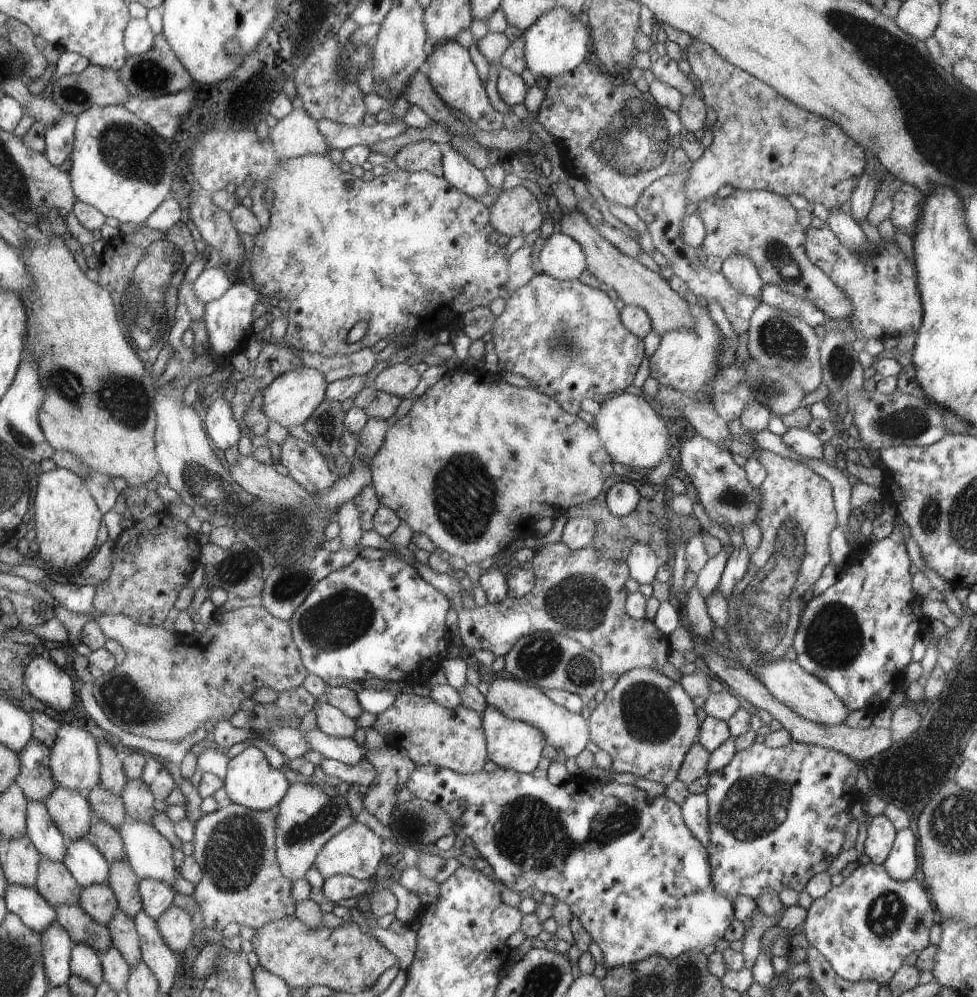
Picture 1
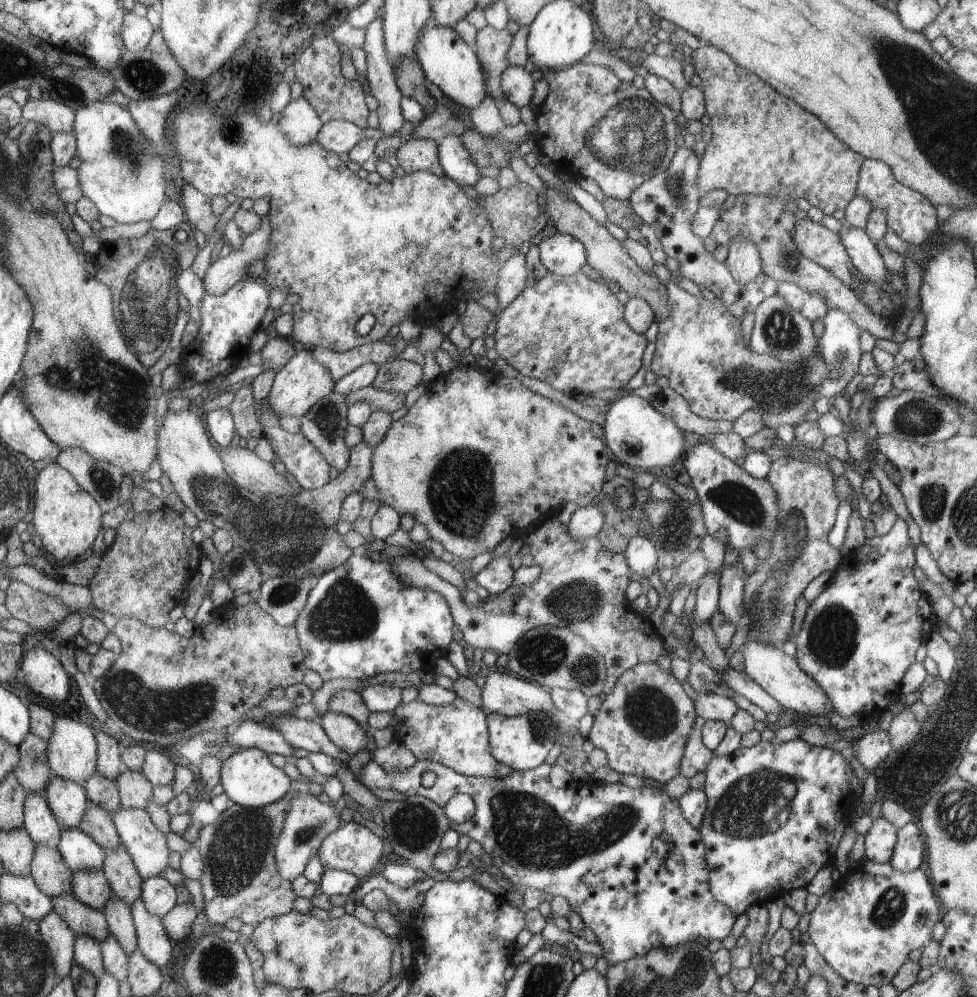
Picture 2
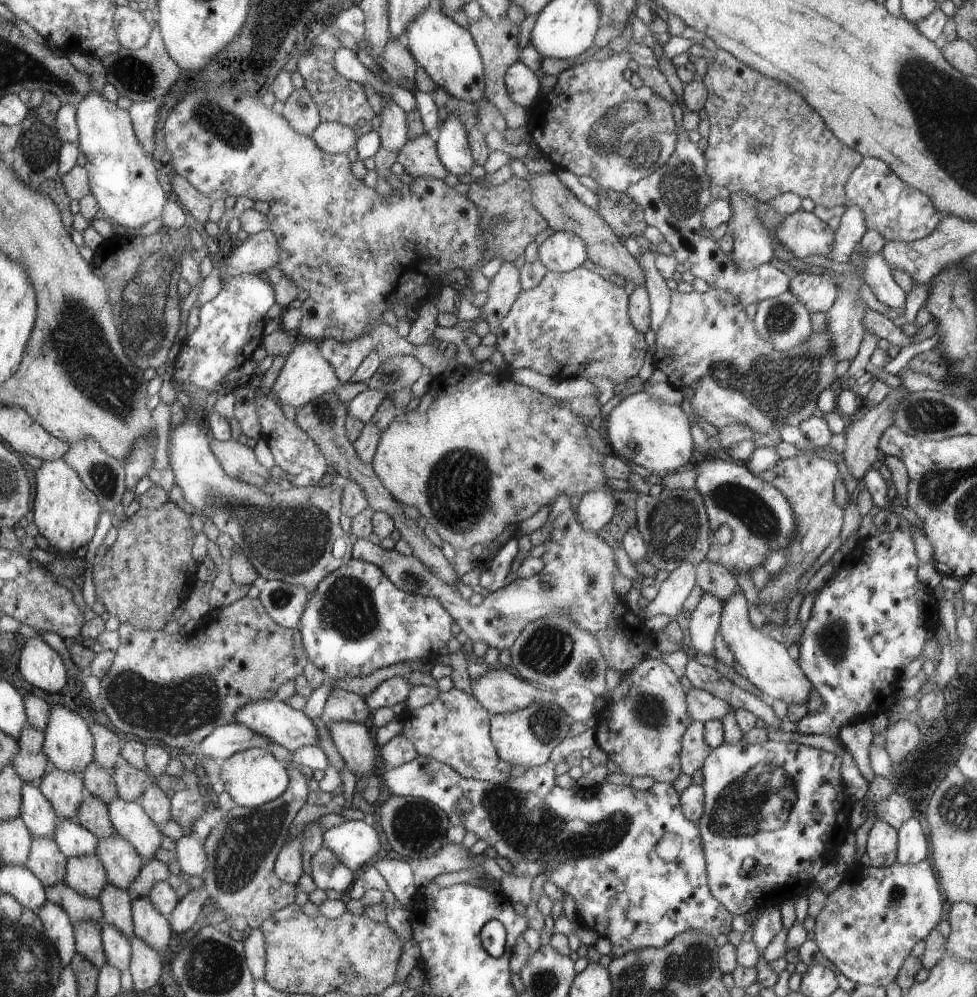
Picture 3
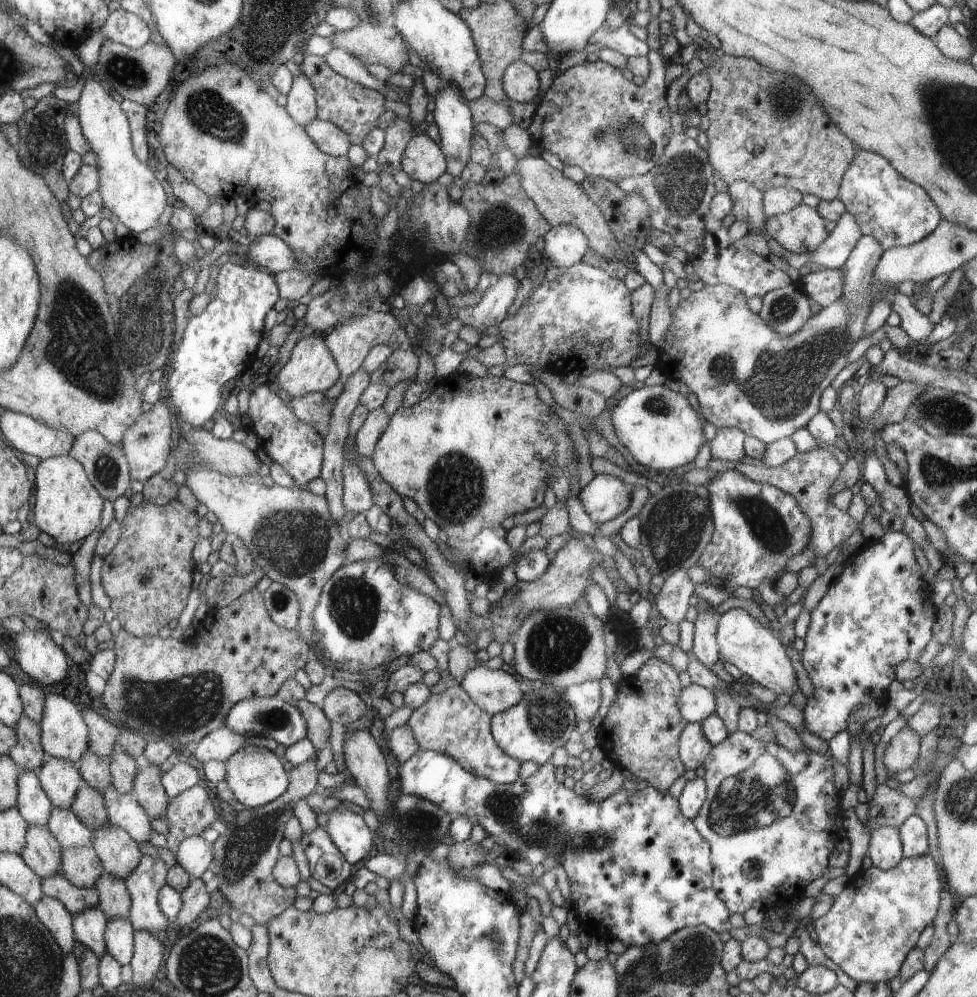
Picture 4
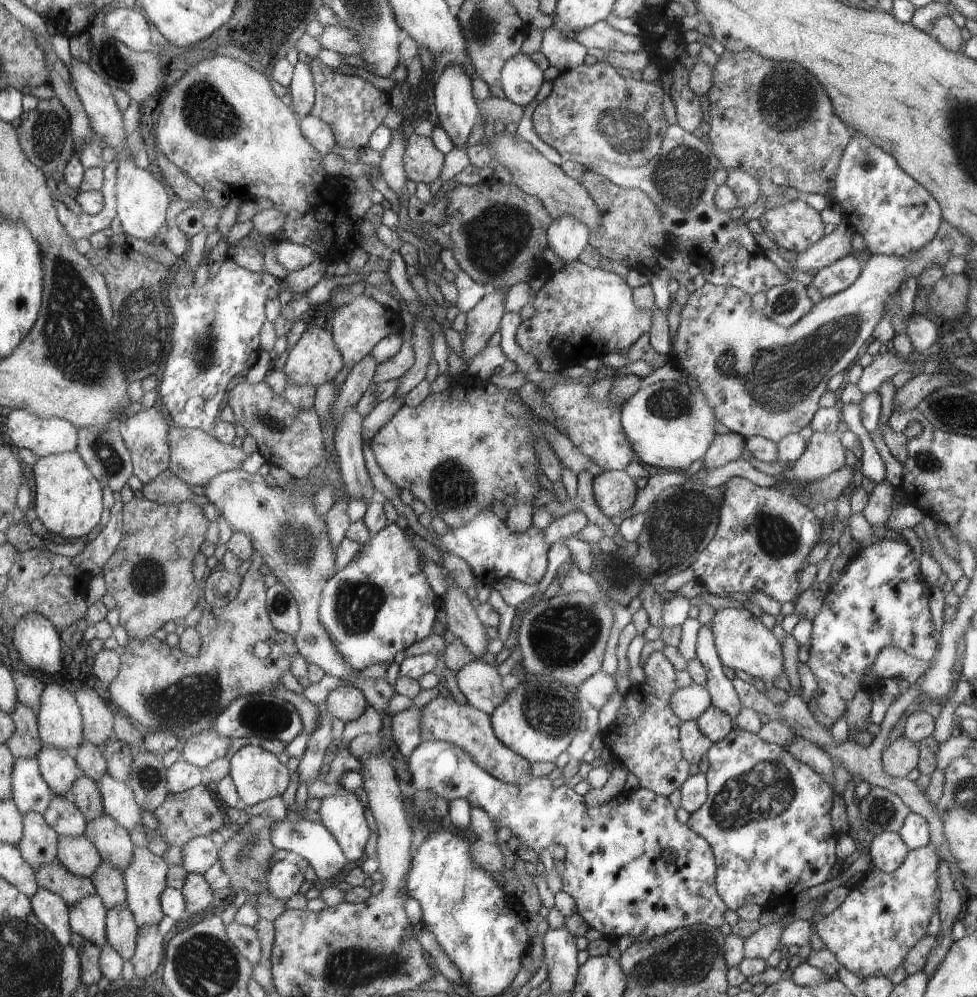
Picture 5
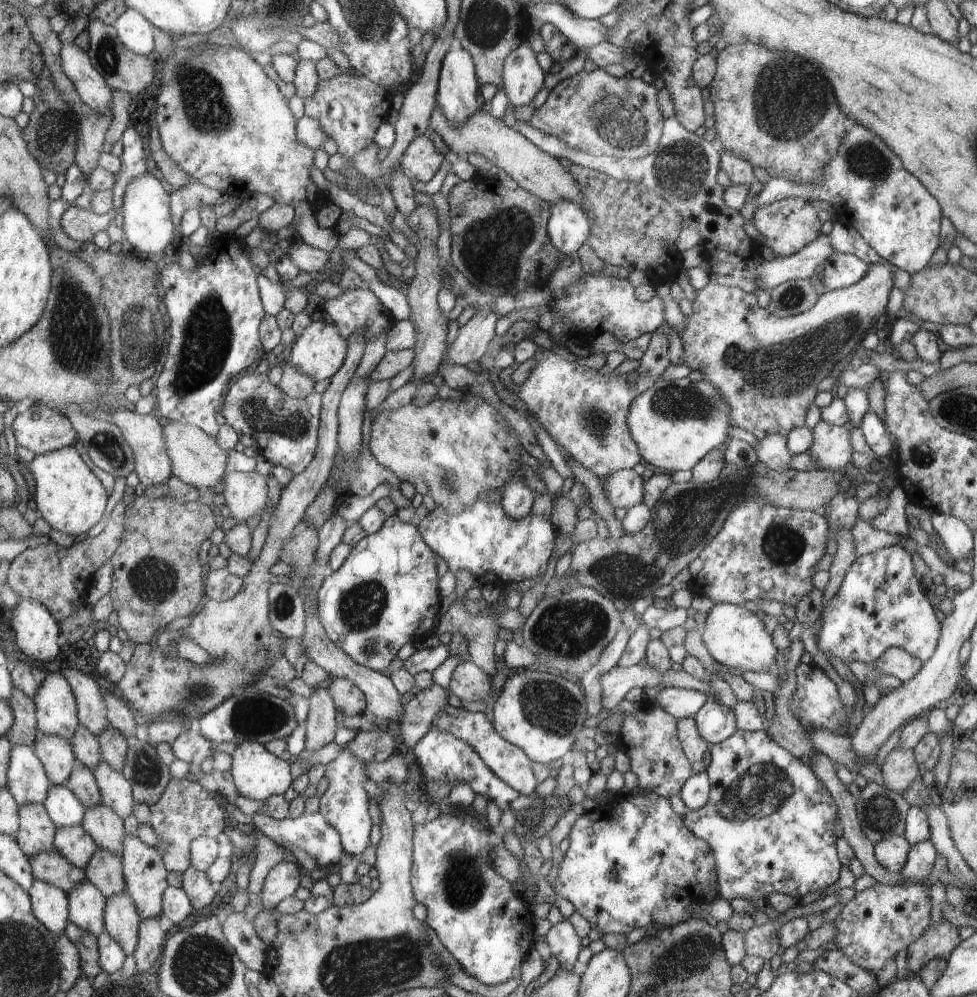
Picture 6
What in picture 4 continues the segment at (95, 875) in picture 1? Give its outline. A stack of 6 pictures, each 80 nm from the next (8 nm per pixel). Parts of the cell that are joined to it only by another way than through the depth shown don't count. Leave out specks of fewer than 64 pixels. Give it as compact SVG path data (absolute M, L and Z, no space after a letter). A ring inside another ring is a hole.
M70 809L51 810L47 829L58 839L64 849L90 847L93 830L90 830Z

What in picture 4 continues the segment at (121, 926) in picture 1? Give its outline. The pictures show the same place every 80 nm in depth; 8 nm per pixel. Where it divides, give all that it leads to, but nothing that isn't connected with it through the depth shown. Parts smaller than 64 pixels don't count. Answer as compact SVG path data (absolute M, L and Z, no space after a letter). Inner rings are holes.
M103 872L94 887L99 891L99 907L107 915L108 921L112 919L129 920L131 898L122 879Z

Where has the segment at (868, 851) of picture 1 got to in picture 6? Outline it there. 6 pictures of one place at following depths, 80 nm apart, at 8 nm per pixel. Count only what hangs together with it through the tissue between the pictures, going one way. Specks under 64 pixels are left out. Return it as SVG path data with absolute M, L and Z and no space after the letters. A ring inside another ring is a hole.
M888 836L873 846L876 861L882 868L898 873L900 870L904 870L911 845L903 836Z

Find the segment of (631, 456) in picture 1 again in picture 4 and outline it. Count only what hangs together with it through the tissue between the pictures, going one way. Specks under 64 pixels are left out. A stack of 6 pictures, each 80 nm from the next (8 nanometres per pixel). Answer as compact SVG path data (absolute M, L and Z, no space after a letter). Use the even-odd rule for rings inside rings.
M666 384L642 387L633 390L618 401L618 404L612 410L612 426L614 426L615 434L619 438L620 444L626 448L626 452L632 454L632 458L636 462L649 468L650 472L674 470L674 468L680 468L680 466L692 462L696 458L696 454L698 454L698 448L704 442L704 436L702 436L704 422L700 420L700 416L694 412L694 409L696 409L696 406L690 408L688 400L684 396L668 390Z

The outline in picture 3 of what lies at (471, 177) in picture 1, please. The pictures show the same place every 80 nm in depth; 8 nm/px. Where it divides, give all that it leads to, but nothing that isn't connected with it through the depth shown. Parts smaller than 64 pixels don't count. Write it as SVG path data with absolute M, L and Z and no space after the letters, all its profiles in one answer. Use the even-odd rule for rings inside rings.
M449 115L440 125L440 135L437 140L441 162L450 174L469 181L469 174L475 165L474 154L468 140L468 130L459 115Z

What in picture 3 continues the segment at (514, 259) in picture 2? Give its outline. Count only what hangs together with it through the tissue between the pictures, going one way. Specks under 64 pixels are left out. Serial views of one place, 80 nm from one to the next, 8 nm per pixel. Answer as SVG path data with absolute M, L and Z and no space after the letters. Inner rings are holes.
M506 261L491 278L487 290L488 301L482 311L485 314L485 322L493 330L499 325L501 318L506 316L509 308L522 292L519 272L514 263Z

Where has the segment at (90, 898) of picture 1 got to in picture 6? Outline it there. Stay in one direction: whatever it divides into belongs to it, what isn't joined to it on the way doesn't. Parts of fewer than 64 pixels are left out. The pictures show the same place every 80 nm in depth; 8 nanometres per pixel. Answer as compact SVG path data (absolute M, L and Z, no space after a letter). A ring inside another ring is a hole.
M60 826L55 830L54 848L76 868L86 869L98 846L90 834L78 826Z

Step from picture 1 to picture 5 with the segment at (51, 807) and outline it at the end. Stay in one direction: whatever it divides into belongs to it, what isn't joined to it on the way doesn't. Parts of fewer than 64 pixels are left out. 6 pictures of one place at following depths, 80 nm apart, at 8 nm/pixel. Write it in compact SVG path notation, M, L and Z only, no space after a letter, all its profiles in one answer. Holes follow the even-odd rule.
M43 746L36 761L40 766L40 775L54 796L69 795L72 786L82 775L73 753L60 746Z

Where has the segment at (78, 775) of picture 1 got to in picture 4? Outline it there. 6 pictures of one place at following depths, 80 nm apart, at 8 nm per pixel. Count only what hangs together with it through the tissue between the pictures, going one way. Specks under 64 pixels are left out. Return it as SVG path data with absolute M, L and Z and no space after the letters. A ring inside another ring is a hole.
M47 694L43 710L41 738L46 756L59 758L77 764L89 752L89 728L84 722L82 711L65 696Z

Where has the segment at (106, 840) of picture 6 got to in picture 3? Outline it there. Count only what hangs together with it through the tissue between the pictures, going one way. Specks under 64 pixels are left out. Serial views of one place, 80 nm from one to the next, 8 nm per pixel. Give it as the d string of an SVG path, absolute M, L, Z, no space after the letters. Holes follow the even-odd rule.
M116 832L110 838L99 840L96 856L105 868L109 883L128 892L143 865L142 857L128 840Z

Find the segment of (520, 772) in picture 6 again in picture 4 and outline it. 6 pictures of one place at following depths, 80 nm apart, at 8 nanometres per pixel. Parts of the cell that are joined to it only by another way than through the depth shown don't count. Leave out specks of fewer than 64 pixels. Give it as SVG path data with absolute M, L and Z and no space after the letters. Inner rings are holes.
M458 683L447 684L444 692L431 694L426 704L413 710L407 725L422 751L447 754L468 772L495 783L513 783L518 780L522 763L508 756L498 746L491 733L491 716Z

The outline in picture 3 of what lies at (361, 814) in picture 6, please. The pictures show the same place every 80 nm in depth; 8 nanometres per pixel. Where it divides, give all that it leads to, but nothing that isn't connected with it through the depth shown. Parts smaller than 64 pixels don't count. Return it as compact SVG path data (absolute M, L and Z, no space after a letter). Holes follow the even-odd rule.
M346 821L340 826L332 827L324 832L321 846L330 849L339 861L358 874L380 850L380 838L374 828L370 828L366 821Z

